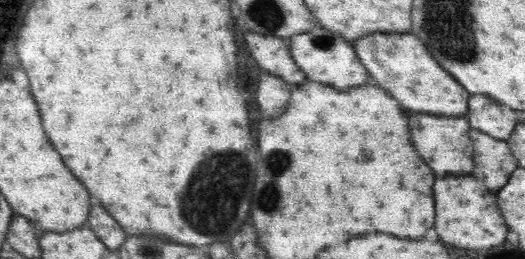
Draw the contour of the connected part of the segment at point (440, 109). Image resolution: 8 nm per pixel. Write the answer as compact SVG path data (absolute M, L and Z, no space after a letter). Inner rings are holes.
M375 32L351 42L354 53L372 83L383 88L409 112L445 116L465 116L469 113L468 99L471 94L458 85L433 59L425 45L409 33Z

